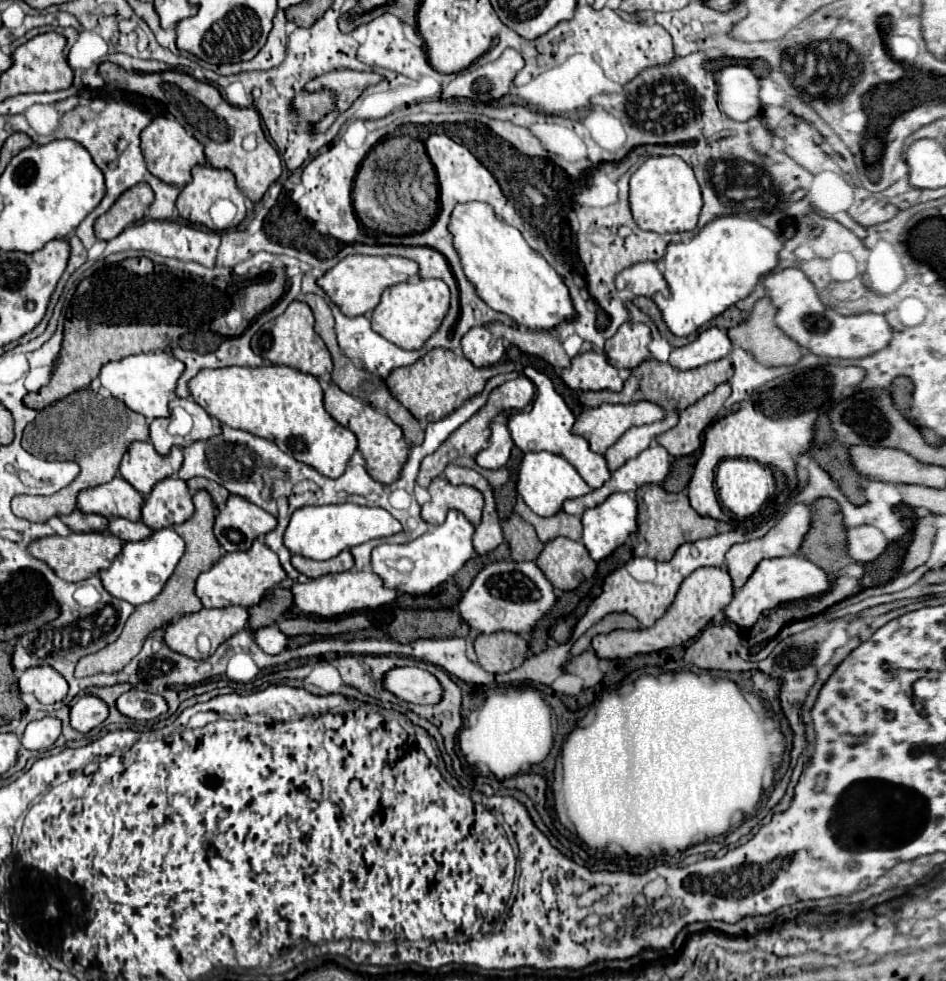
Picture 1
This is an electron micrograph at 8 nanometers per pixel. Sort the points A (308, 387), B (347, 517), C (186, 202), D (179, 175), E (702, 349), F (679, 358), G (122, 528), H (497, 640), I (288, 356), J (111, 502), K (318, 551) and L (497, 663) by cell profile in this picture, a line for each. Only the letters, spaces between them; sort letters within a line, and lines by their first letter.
A
B K
C
D
E F
G
H L
I
J

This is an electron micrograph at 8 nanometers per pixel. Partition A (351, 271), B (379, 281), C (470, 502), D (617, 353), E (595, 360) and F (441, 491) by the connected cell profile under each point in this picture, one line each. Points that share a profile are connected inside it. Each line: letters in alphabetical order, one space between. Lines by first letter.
A B
C F
D
E

